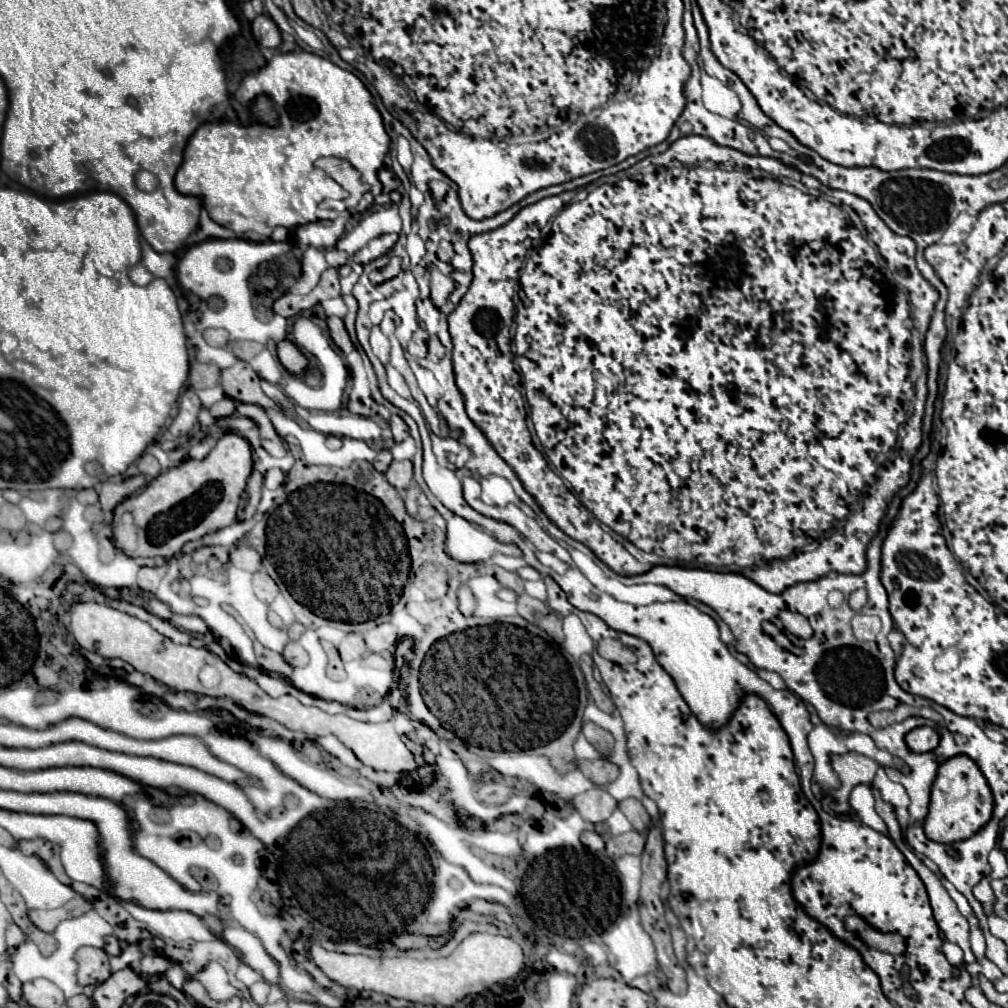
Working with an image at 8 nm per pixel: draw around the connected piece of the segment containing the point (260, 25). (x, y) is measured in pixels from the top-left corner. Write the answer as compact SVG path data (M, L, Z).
M262 13L252 21L252 33L254 33L254 39L258 41L258 45L262 45L262 47L274 49L282 43L282 33L268 13Z

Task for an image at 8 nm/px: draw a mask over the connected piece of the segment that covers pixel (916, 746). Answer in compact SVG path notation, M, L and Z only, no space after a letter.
M916 727L906 735L906 743L914 753L928 753L940 743L940 735L934 727Z

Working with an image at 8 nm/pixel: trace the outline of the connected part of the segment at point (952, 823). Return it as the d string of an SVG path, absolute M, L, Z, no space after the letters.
M954 755L938 767L938 775L932 785L930 813L924 821L926 837L946 845L964 841L978 833L992 819L992 811L994 795L976 761L972 761L968 755Z

